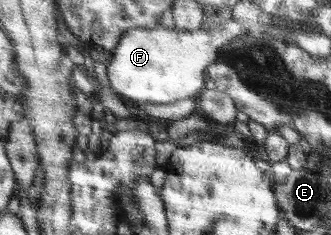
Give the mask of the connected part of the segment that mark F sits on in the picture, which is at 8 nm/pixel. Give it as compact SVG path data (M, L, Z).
M237 17L219 23L213 29L203 26L196 30L154 27L129 30L122 35L107 66L111 89L122 99L137 103L173 103L187 97L197 97L205 81L205 69L218 61L222 47L241 35L250 34Z

